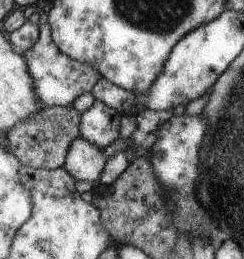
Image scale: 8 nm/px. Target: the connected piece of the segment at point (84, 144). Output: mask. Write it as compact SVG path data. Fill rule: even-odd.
M79 136L70 144L63 168L75 180L95 185L105 164L107 156L103 153L103 149Z

